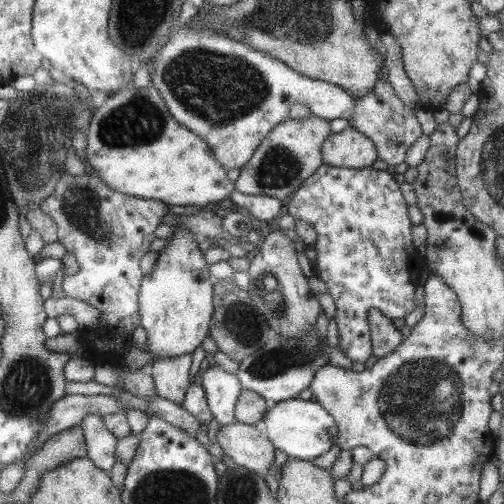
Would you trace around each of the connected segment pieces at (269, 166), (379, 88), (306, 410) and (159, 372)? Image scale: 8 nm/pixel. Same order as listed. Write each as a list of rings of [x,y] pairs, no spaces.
[[[314,114],[305,119],[282,121],[262,139],[252,158],[241,166],[235,189],[242,194],[266,195],[282,201],[286,198],[286,186],[294,193],[323,164],[320,148],[331,133],[329,121]]]
[[[383,80],[375,82],[374,90],[370,90],[370,94],[364,94],[354,100],[354,114],[349,124],[354,125],[356,130],[365,134],[375,144],[380,160],[385,160],[392,166],[402,164],[408,149],[422,136],[415,109],[406,106],[395,94],[392,85]]]
[[[292,398],[277,402],[266,411],[263,420],[266,434],[274,448],[285,452],[291,459],[311,461],[328,452],[338,439],[338,426],[334,418],[328,414],[328,410],[310,400]]]
[[[192,354],[154,359],[150,369],[156,394],[177,405],[183,404],[186,390],[191,385],[190,368],[192,368]]]

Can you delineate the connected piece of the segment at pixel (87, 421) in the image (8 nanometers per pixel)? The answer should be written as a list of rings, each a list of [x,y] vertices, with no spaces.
[[[86,414],[79,424],[86,438],[87,456],[98,468],[110,472],[117,458],[115,450],[118,439],[104,425],[98,414]]]

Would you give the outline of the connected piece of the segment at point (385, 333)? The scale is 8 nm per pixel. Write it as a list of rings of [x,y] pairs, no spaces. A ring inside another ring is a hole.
[[[370,309],[369,322],[374,356],[382,358],[392,353],[402,343],[404,336],[382,311]]]

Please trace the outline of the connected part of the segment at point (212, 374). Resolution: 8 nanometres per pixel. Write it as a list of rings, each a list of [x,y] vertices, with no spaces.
[[[216,363],[206,369],[200,382],[206,391],[208,406],[213,417],[221,426],[236,423],[235,406],[242,392],[241,382],[236,374],[225,371]]]

